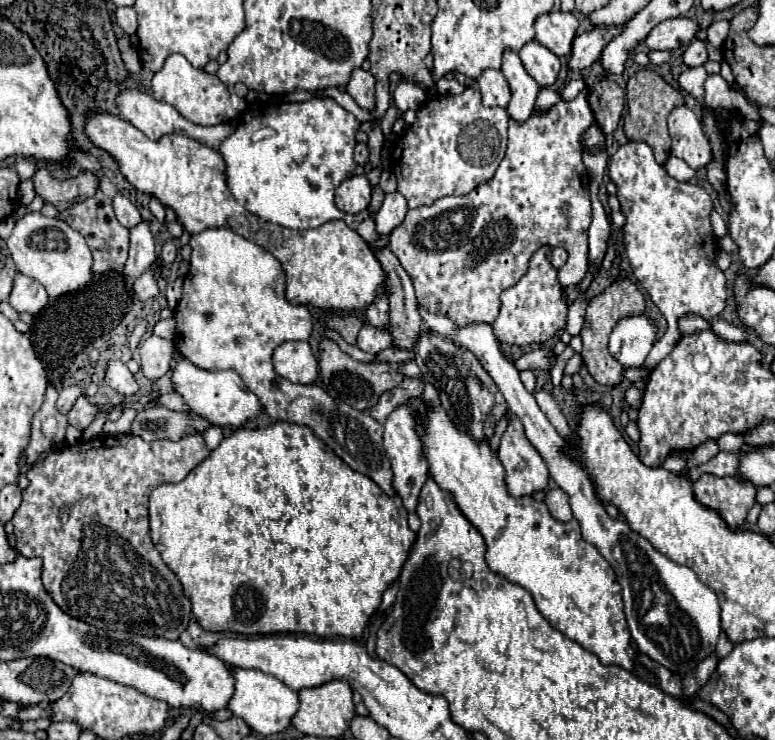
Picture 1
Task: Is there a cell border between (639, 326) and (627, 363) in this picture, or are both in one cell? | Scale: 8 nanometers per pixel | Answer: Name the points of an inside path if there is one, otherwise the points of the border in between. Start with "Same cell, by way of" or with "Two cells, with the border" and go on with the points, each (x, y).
Same cell, by way of (637, 346)

